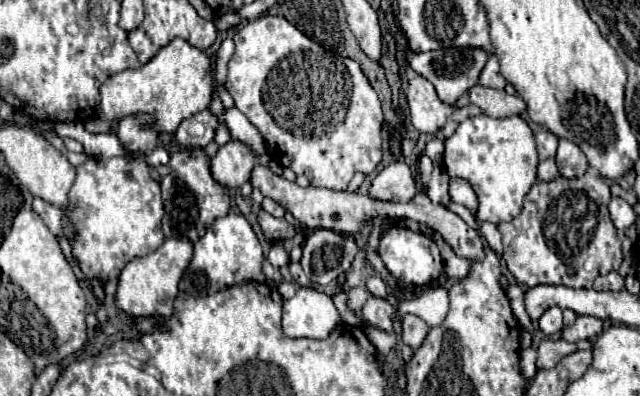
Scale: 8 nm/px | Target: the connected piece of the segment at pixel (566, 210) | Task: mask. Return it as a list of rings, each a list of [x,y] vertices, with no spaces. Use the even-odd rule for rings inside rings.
[[[589,169],[583,177],[565,179],[559,177],[555,181],[537,181],[531,191],[525,195],[521,213],[509,223],[499,223],[497,229],[503,237],[503,259],[507,269],[515,275],[519,285],[535,287],[535,285],[565,285],[575,289],[591,289],[593,281],[599,275],[607,275],[609,271],[617,271],[623,261],[621,241],[617,237],[617,229],[609,219],[607,203],[611,199],[609,185],[601,179],[595,169]]]

